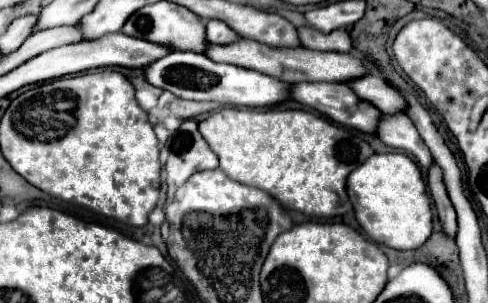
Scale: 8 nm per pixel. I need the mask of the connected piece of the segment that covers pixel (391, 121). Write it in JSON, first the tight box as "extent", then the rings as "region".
{"extent":[376,112,432,170],"region":[[[396,112],[396,114],[382,114],[380,122],[378,122],[378,130],[376,136],[392,148],[404,150],[410,156],[414,156],[414,160],[428,170],[432,164],[432,156],[428,146],[424,146],[424,140],[420,138],[420,134],[416,134],[416,126],[412,126],[412,120],[404,114],[404,112]]]}

